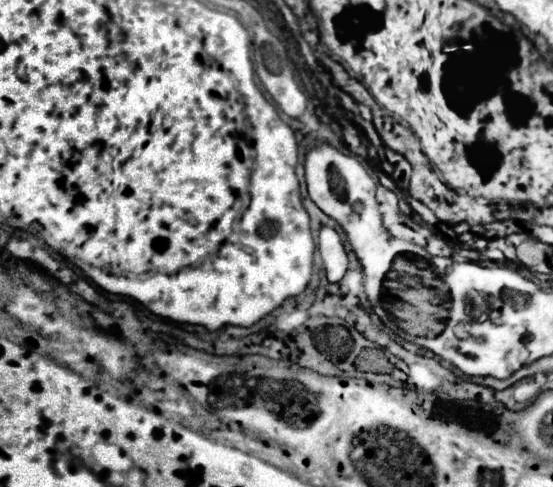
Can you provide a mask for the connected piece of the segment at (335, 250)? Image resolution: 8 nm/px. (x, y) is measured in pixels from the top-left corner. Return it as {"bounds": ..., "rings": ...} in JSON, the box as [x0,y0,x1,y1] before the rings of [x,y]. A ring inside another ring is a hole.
{"bounds":[318,227,348,283],"rings":[[[322,227],[318,237],[318,251],[324,261],[324,269],[330,283],[338,283],[348,271],[348,253],[336,229]]]}

